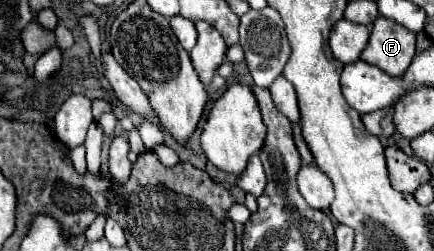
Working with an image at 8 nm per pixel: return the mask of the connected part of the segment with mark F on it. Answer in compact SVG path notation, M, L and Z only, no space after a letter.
M379 16L371 26L369 44L361 60L381 68L389 76L403 76L415 58L415 32Z

